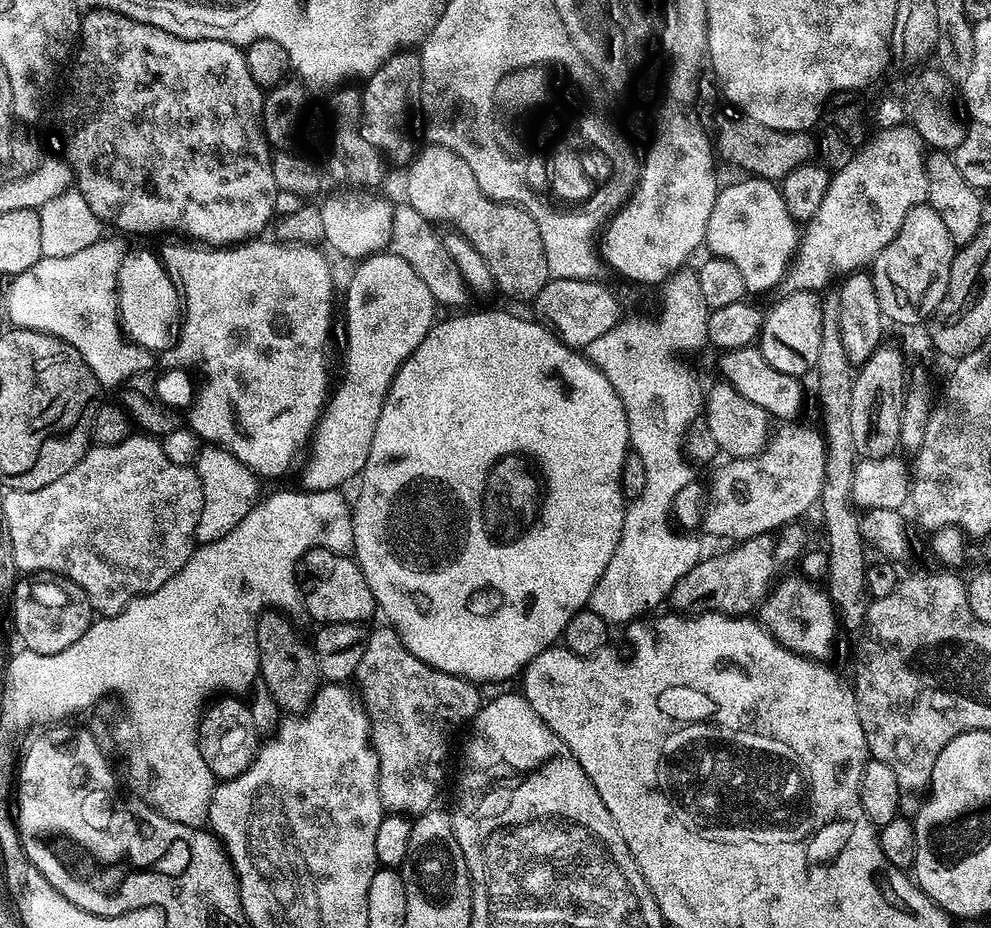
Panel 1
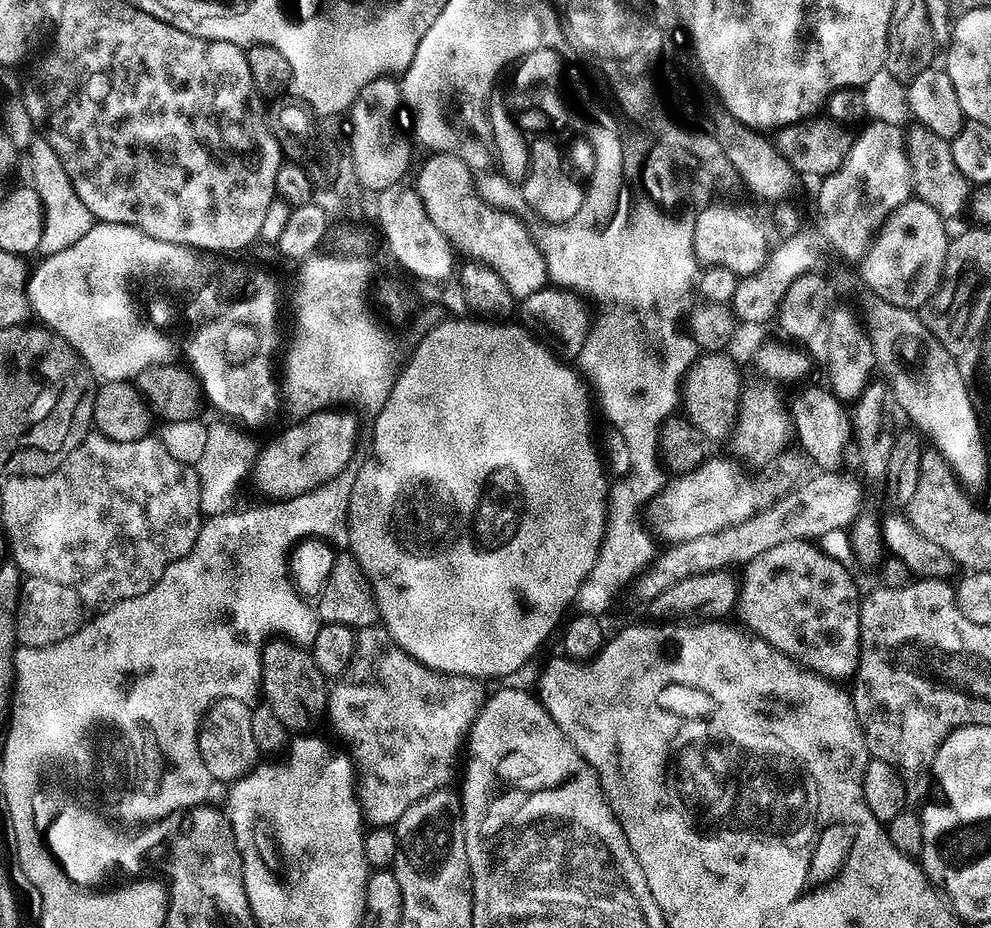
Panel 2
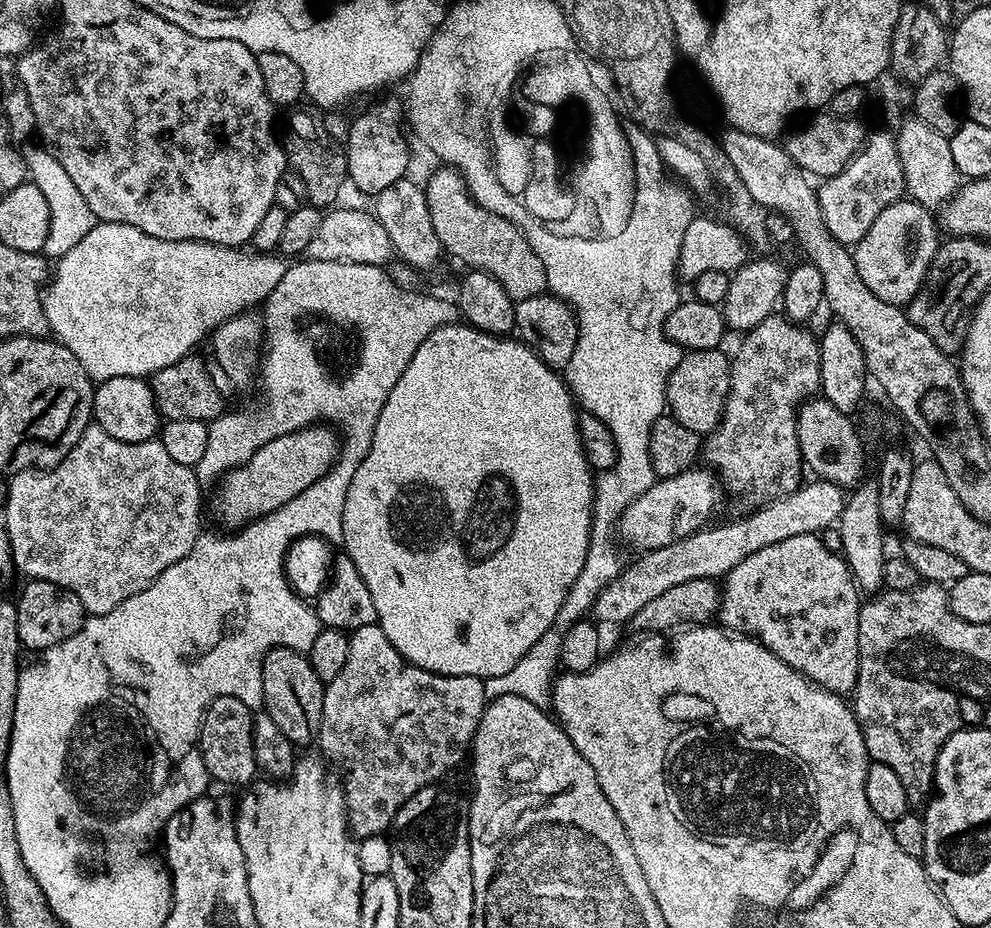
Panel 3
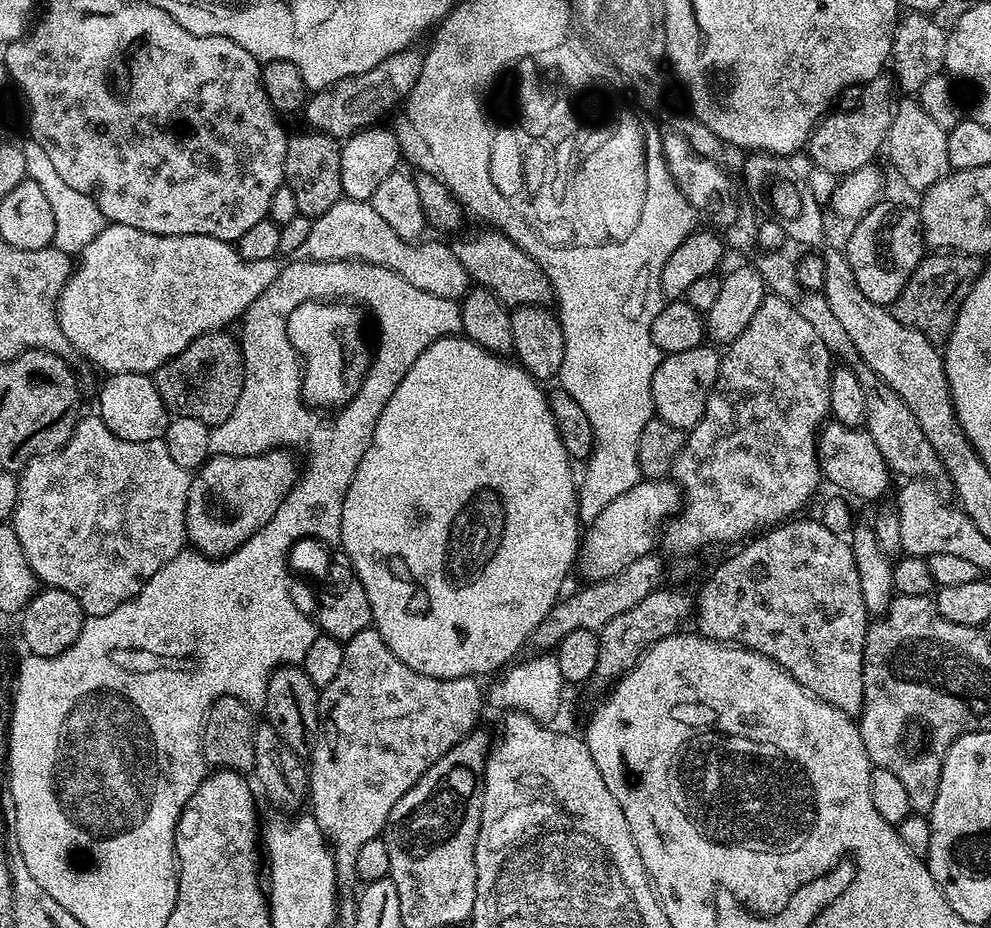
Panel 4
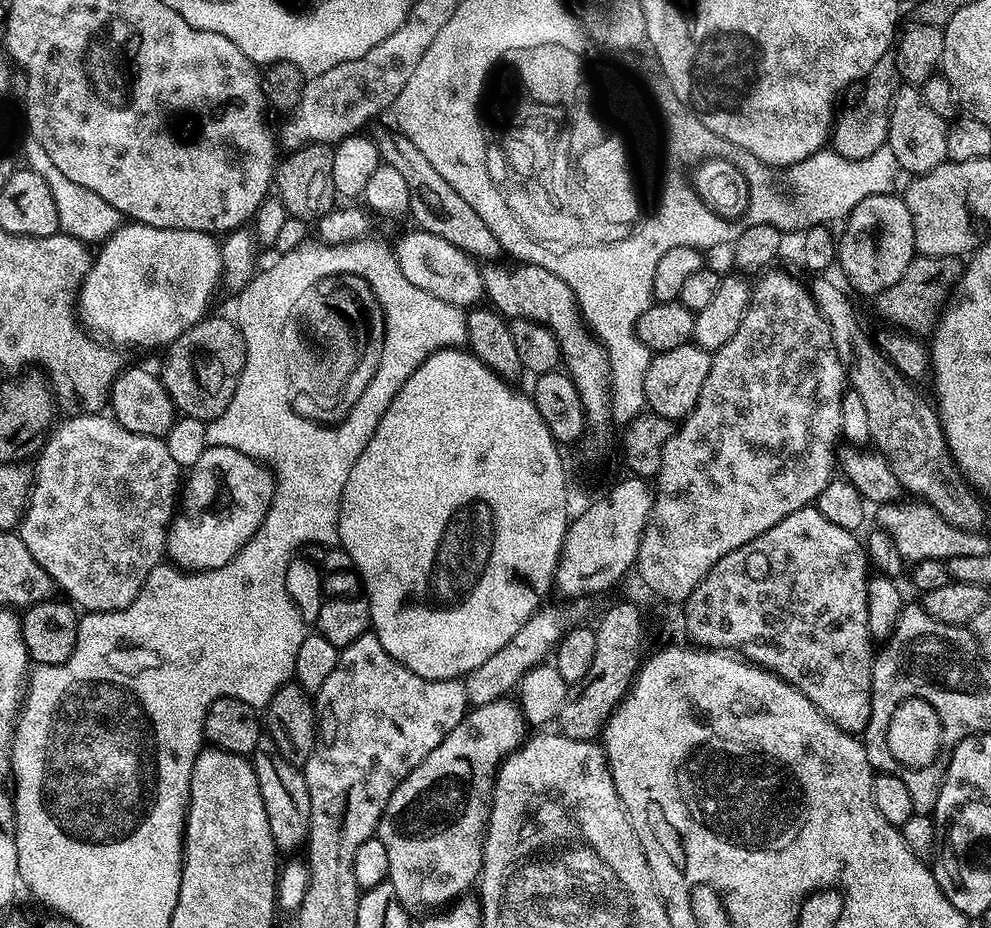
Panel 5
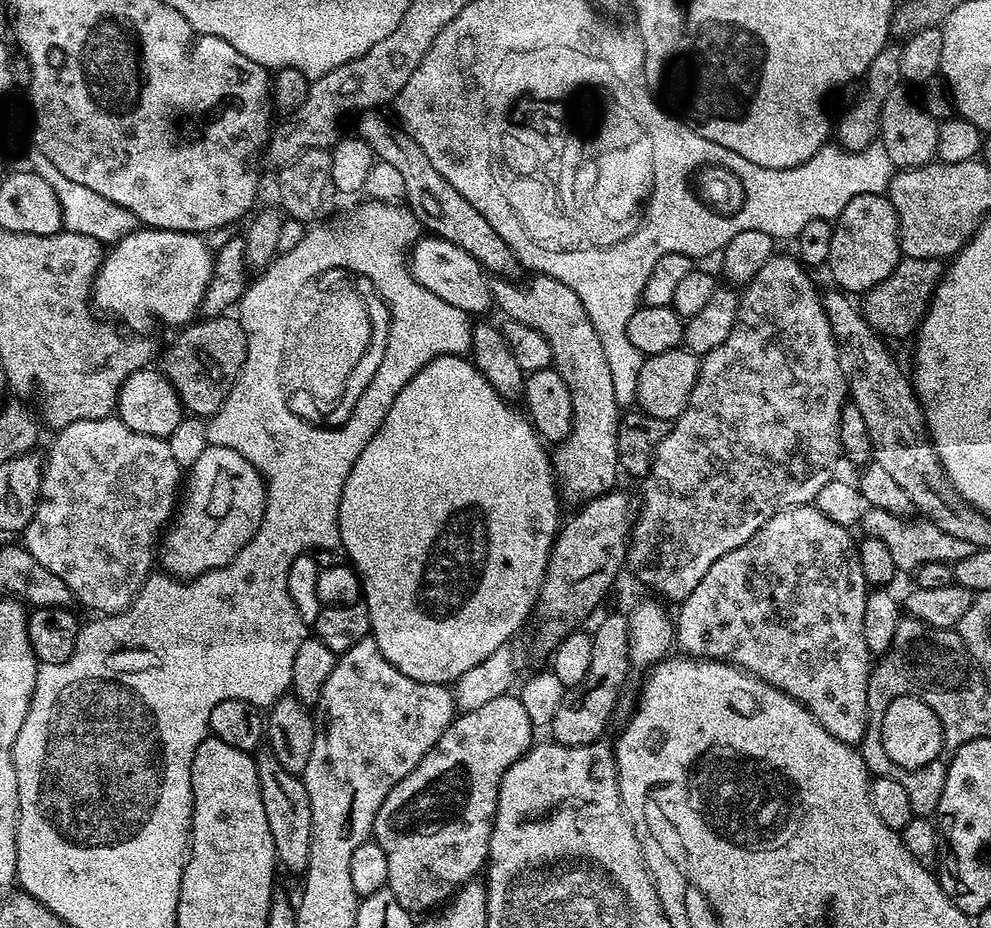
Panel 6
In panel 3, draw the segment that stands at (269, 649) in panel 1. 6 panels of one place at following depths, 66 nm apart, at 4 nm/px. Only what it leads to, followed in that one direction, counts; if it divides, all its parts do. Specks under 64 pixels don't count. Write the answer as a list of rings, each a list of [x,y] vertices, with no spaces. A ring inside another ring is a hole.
[[[271,648],[264,655],[262,708],[270,714],[270,718],[274,718],[293,746],[308,744],[311,740],[313,743],[319,737],[325,687],[325,681],[314,674],[314,666],[310,666],[305,653],[296,652],[293,648]]]

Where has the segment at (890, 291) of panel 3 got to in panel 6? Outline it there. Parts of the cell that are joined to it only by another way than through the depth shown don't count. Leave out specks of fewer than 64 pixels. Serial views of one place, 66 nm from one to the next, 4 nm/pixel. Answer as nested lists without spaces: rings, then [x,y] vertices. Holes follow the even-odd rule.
[[[871,192],[850,198],[842,214],[836,217],[832,230],[826,268],[832,271],[832,280],[836,283],[833,285],[849,294],[869,292],[878,282],[890,278],[901,259],[900,219],[887,195]]]

